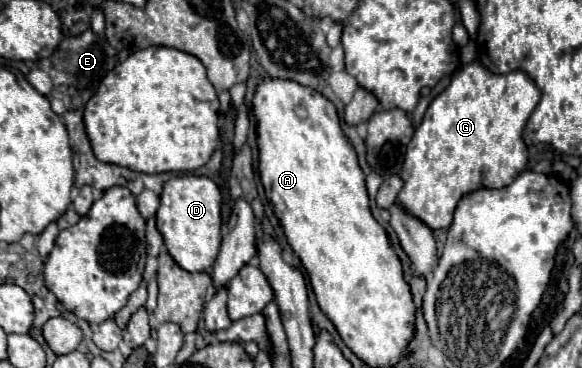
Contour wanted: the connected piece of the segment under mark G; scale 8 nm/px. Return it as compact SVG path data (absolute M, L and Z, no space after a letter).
M479 62L461 66L455 72L451 84L433 98L423 116L423 122L415 128L415 136L407 146L407 156L401 172L405 184L397 198L399 204L403 204L407 212L415 212L415 216L419 216L433 230L449 228L453 220L453 210L463 192L471 192L471 188L481 188L483 184L495 184L495 188L511 184L515 172L521 172L527 166L529 152L523 142L523 130L539 100L541 90L523 70L493 74Z

